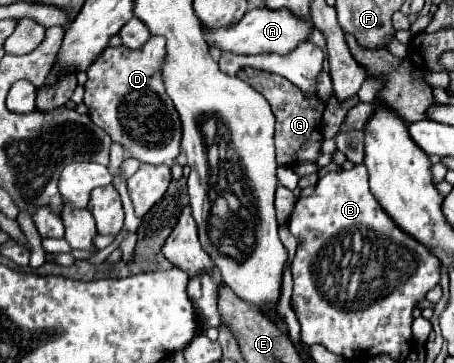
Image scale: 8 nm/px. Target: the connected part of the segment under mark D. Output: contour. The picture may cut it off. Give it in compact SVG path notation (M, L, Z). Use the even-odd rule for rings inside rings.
M151 36L151 40L141 50L129 50L125 46L107 48L105 54L97 62L93 62L93 66L89 66L87 70L85 106L89 108L89 118L99 128L103 128L113 142L119 142L139 162L173 164L173 160L181 152L181 120L171 98L165 94L165 86L163 86L161 70L163 70L165 58L167 58L165 38Z

